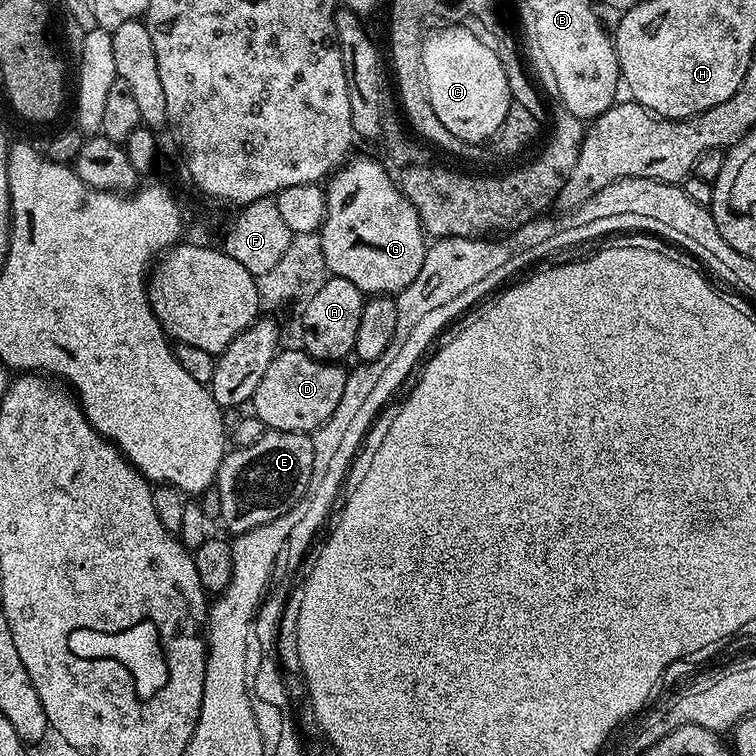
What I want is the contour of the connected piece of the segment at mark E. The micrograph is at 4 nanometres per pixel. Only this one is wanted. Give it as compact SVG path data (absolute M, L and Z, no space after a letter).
M266 430L254 446L232 448L220 464L214 485L221 522L232 534L252 534L263 524L274 522L306 493L313 461L314 442L306 432Z

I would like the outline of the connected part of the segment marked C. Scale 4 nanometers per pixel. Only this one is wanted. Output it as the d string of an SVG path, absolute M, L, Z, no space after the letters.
M440 26L425 35L424 49L420 51L422 79L428 90L430 106L434 106L434 114L438 114L442 126L464 143L480 146L483 140L491 141L500 131L502 122L506 122L506 110L510 110L514 101L506 82L506 70L502 70L502 62L498 62L498 54L483 44L471 27L456 27Z

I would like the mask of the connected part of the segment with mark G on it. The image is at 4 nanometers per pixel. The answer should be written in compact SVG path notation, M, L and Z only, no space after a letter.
M356 156L345 163L344 167L337 172L333 172L326 184L326 214L324 215L324 225L320 227L319 235L321 240L322 254L325 256L325 266L331 275L338 278L346 278L346 282L354 282L354 286L358 286L358 290L367 294L369 297L374 296L392 296L403 292L406 286L410 286L410 282L414 282L414 278L418 278L418 270L422 270L422 262L424 261L424 253L426 251L426 233L418 218L418 210L414 210L414 206L408 201L408 197L404 195L401 185L392 181L392 176L375 160L372 156Z

